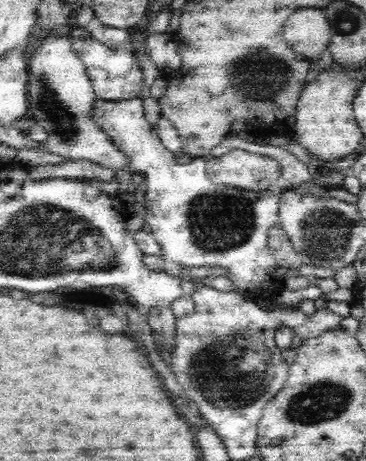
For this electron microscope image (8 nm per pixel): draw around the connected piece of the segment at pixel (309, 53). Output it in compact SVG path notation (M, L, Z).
M303 6L296 9L283 24L283 38L296 53L312 59L329 47L330 23L323 9Z

